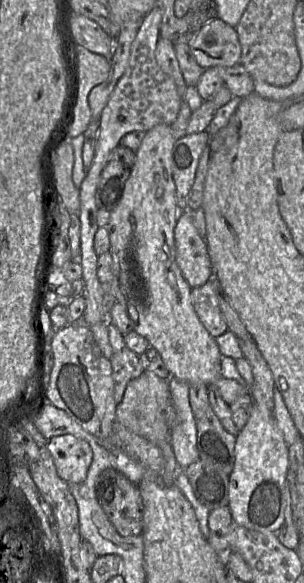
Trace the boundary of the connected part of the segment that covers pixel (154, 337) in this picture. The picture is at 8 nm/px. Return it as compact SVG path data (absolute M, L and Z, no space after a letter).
M159 124L149 130L136 151L135 162L125 182L118 205L110 213L107 228L112 254L113 279L111 294L125 308L133 329L145 337L161 355L169 373L189 385L215 384L220 396L231 405L249 393L248 387L236 380L222 377L222 354L216 339L199 320L191 300L191 287L176 262L174 228L181 211L177 205L176 186L172 176L172 149L175 139L169 124Z

